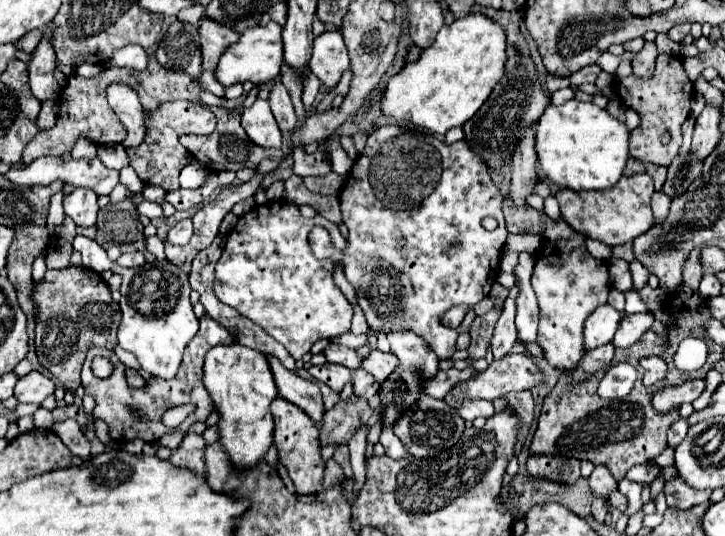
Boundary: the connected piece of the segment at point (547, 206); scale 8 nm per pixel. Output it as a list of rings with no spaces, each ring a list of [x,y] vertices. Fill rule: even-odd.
[[[548,196],[544,200],[544,212],[554,220],[557,220],[561,217],[559,203],[554,196]]]

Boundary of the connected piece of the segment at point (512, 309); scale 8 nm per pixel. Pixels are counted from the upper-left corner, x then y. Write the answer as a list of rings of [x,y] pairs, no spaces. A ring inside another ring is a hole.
[[[517,284],[509,290],[509,296],[503,304],[503,314],[495,324],[493,340],[491,340],[491,350],[493,356],[499,360],[509,354],[511,346],[517,342],[517,330],[515,330],[515,312],[517,312]]]

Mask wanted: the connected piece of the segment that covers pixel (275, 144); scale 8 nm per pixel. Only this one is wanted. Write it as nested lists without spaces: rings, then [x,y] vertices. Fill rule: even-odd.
[[[257,98],[253,106],[245,108],[241,114],[241,126],[261,148],[281,148],[281,130],[273,118],[273,112],[269,108],[267,100]]]

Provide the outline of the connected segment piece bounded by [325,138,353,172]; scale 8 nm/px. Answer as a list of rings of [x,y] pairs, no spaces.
[[[331,138],[331,142],[327,144],[325,150],[327,150],[327,154],[329,154],[329,160],[331,160],[333,172],[349,172],[349,170],[351,170],[353,160],[341,150],[337,138]]]

